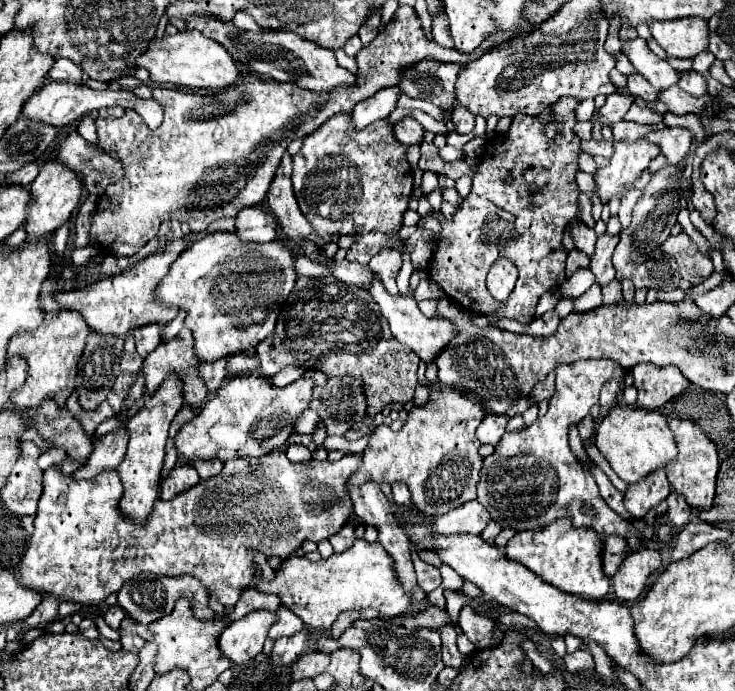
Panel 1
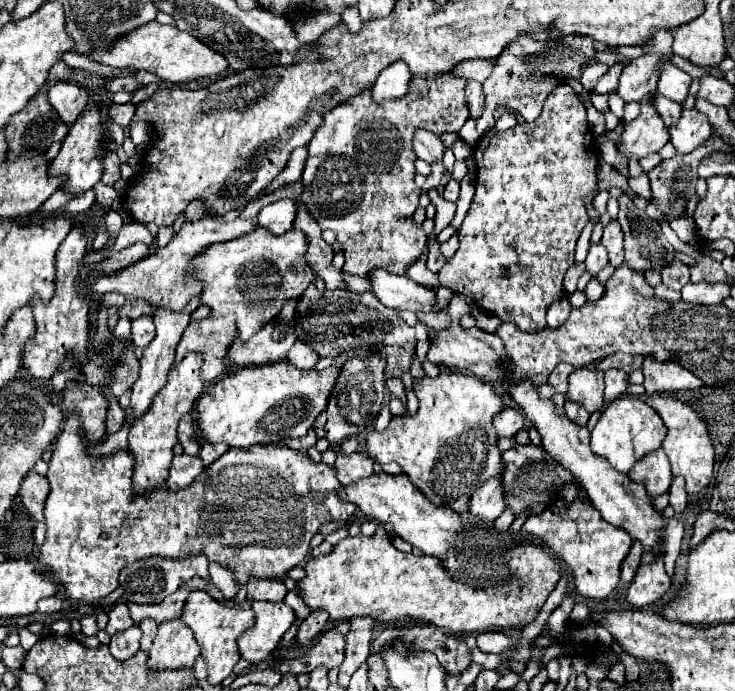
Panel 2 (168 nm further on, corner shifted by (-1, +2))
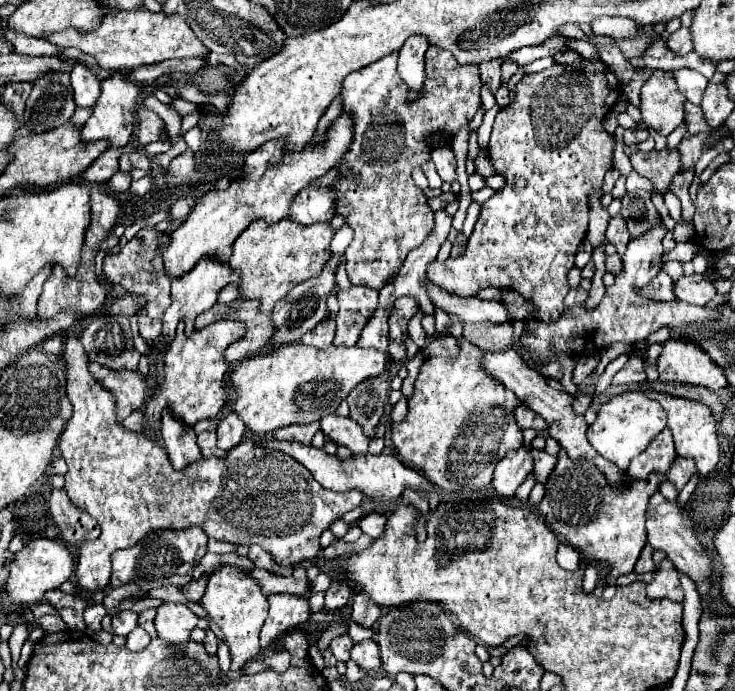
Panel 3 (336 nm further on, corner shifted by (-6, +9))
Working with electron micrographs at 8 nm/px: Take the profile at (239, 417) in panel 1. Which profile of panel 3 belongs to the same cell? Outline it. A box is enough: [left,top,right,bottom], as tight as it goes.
[230,342,390,434]

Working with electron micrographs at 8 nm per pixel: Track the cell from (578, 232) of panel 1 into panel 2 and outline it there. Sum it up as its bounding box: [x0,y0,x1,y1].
[585,243,607,277]

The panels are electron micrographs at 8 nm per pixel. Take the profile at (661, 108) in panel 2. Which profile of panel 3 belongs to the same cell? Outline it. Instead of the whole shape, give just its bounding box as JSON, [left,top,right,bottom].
[684,102,712,134]

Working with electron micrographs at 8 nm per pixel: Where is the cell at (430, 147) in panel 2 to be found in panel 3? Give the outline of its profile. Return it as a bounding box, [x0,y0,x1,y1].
[432,148,456,184]

